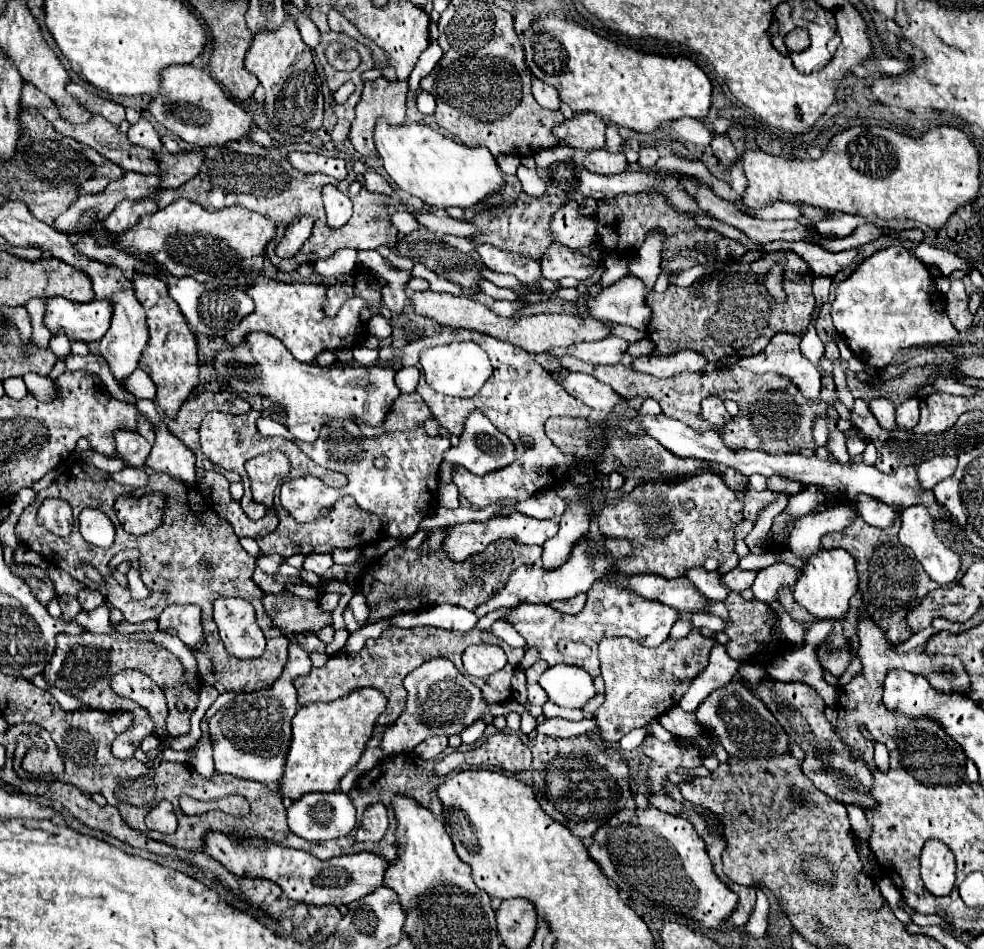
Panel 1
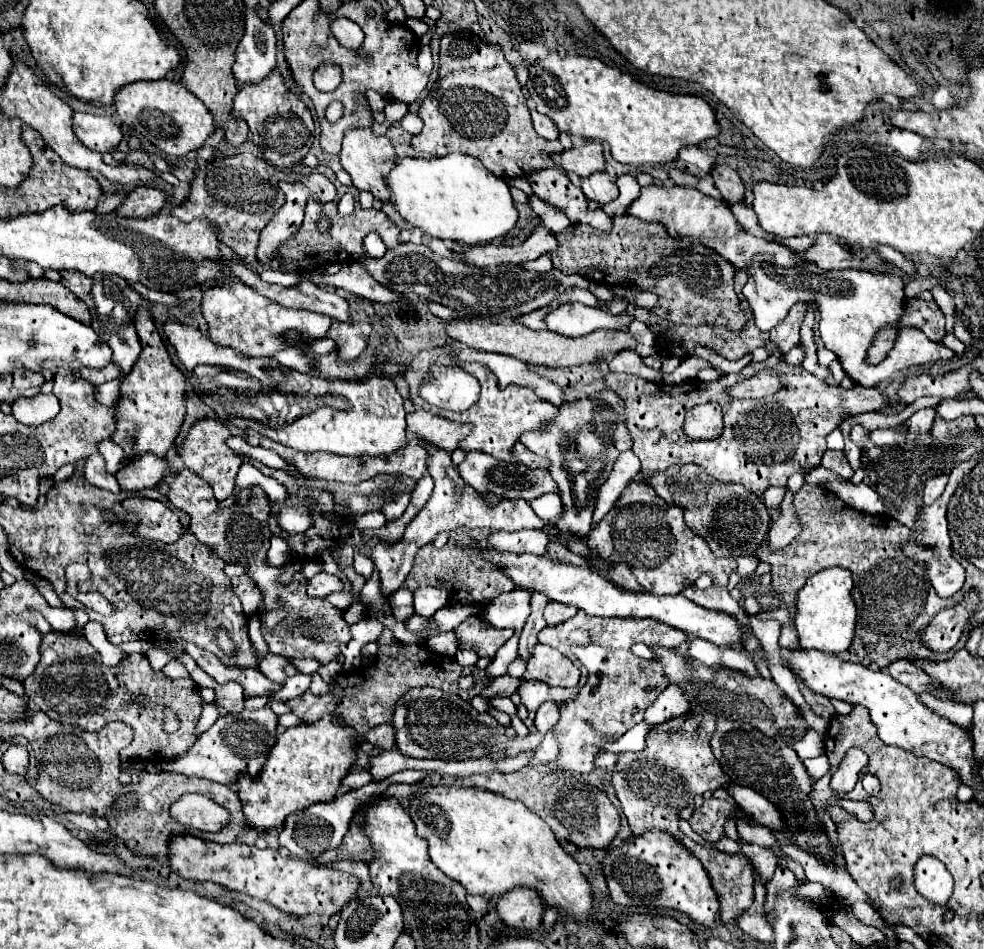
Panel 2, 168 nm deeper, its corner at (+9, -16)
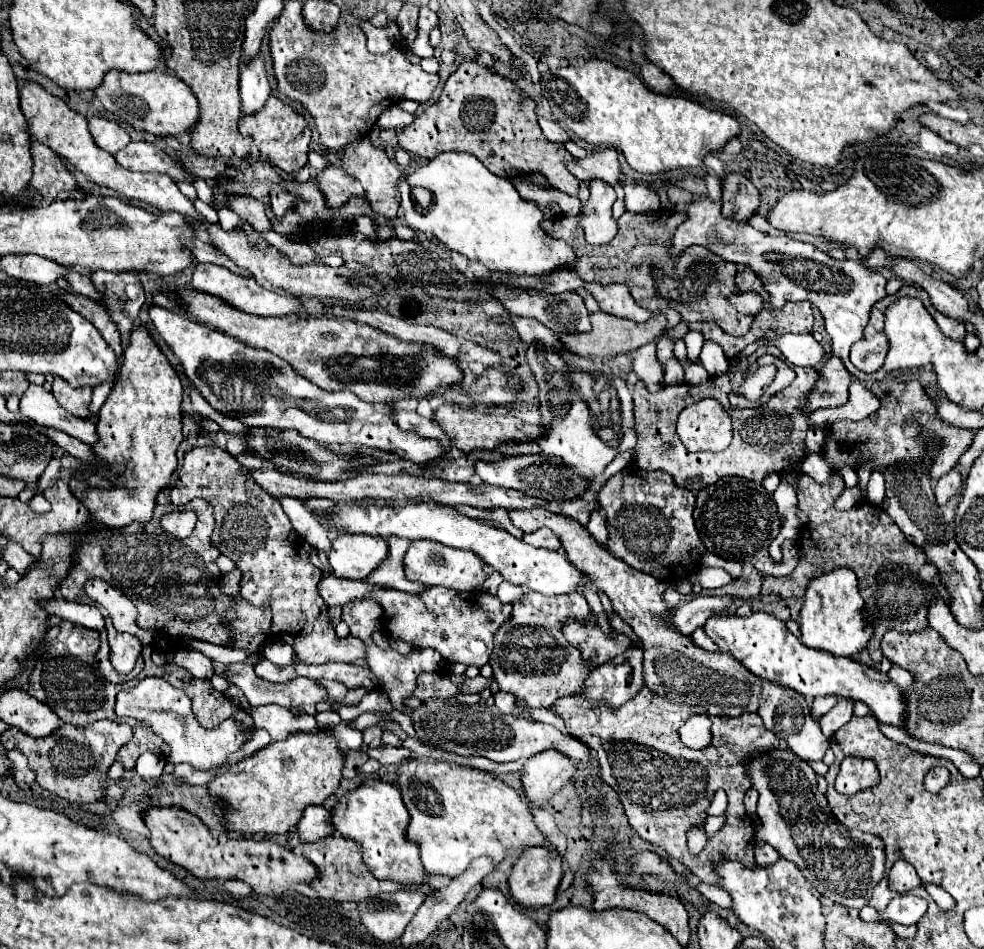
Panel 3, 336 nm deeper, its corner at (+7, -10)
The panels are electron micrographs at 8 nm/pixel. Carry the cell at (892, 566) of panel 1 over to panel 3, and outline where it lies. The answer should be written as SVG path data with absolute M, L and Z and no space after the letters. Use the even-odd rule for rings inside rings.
M803 474L799 480L799 508L809 516L809 522L803 528L803 534L797 542L799 546L799 560L795 570L789 576L775 578L775 576L763 576L763 588L761 594L765 596L779 596L779 598L791 598L791 596L803 596L807 582L815 578L815 574L825 574L833 566L845 566L851 568L857 574L859 590L865 600L867 616L873 624L873 636L867 642L867 652L871 654L873 662L881 662L883 654L879 648L879 642L887 630L897 632L919 632L929 626L927 612L931 602L935 600L935 594L939 594L947 606L951 606L951 596L947 588L941 582L939 570L927 560L927 554L907 542L903 532L897 528L897 524L889 518L889 514L867 500L855 504L847 512L841 512L835 508L835 500L841 492L841 486L837 482L819 486L811 476Z

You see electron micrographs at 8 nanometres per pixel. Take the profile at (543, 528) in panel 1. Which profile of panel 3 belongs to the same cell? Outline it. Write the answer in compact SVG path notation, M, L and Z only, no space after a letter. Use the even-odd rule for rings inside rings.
M547 528L531 532L531 534L523 534L523 540L527 544L535 546L535 548L547 548L547 550L559 550L561 548L559 538L551 530L547 530Z

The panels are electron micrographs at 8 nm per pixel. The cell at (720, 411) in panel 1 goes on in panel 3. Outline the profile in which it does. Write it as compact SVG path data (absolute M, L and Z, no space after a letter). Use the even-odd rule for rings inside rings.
M715 398L687 406L677 420L677 436L689 452L723 452L731 440L731 416Z

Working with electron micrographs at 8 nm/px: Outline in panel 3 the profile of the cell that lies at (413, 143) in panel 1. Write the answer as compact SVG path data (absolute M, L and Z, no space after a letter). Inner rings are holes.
M441 152L439 156L423 162L417 166L415 172L407 174L399 182L399 196L401 196L401 216L409 224L409 228L415 228L419 232L433 234L439 238L447 248L461 252L469 260L483 262L491 272L513 272L513 274L547 274L551 270L559 270L565 266L571 266L575 262L575 252L569 244L547 238L539 230L539 222L543 220L543 212L523 200L513 184L507 178L491 174L481 160L477 160L473 154L467 152ZM413 188L425 188L431 192L431 200L427 206L419 206Z

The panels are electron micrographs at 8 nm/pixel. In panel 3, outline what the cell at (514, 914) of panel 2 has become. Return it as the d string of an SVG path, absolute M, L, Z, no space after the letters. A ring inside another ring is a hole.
M525 850L507 878L509 892L513 900L525 908L549 906L555 902L561 874L561 858L557 850Z

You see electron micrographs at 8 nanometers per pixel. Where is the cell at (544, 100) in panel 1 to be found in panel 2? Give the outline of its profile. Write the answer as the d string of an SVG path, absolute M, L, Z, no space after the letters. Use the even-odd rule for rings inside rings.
M531 110L531 118L533 118L535 132L537 132L539 136L543 136L545 140L557 140L557 138L559 138L559 130L557 130L557 126L553 124L553 120L549 120L547 116L539 114L537 110Z

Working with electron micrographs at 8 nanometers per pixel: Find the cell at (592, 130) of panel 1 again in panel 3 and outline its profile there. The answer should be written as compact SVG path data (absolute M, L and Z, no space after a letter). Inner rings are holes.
M609 148L599 150L599 152L591 152L581 160L567 162L567 170L583 182L599 178L609 184L619 182L619 172L621 172L619 162L617 162L617 152L609 150Z

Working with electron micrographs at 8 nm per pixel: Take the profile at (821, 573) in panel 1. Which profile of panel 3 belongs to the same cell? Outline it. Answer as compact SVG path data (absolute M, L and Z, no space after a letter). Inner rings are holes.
M833 568L827 574L815 576L805 590L805 600L801 608L801 642L809 648L831 652L833 656L853 656L867 646L867 640L873 634L873 628L863 614L863 606L865 602L859 596L853 570Z

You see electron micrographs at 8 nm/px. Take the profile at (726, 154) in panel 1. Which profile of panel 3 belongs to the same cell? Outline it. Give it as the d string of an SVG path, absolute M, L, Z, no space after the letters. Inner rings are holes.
M731 172L723 180L723 214L735 220L747 220L759 206L757 188L737 172Z

